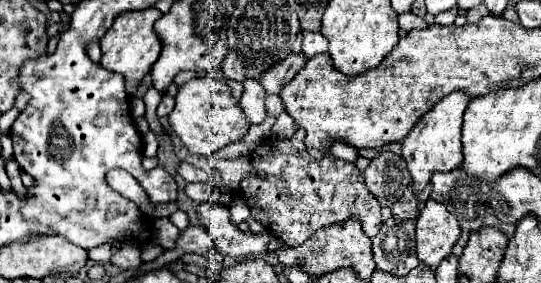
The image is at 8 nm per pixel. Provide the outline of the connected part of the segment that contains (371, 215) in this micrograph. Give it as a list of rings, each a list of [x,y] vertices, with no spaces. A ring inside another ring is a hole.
[[[298,130],[288,140],[268,138],[252,152],[254,168],[260,174],[252,174],[242,180],[244,202],[250,204],[252,218],[256,218],[266,230],[288,246],[300,246],[316,230],[332,224],[340,224],[348,218],[356,218],[362,224],[364,234],[374,238],[380,232],[380,206],[376,198],[366,190],[362,172],[352,162],[338,160],[328,154],[316,160],[304,146],[304,130]]]

